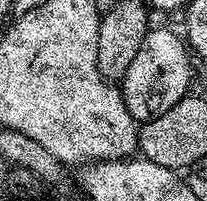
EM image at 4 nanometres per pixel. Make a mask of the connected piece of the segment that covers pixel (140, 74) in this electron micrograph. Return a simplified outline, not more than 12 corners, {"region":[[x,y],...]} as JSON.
{"region":[[156,26],[120,81],[135,121],[191,90],[183,36]]}

